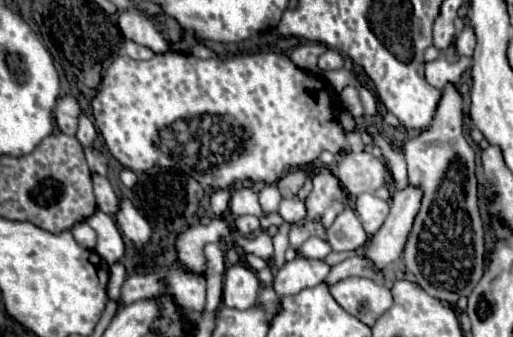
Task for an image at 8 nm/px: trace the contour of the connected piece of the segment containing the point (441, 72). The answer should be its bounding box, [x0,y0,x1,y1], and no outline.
[425,57,461,89]

